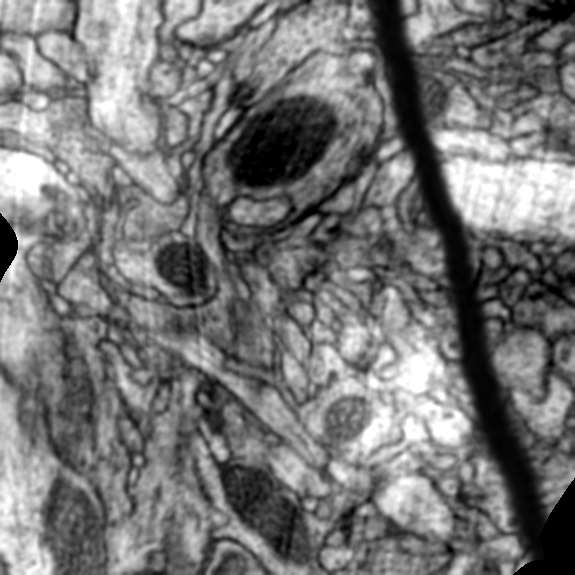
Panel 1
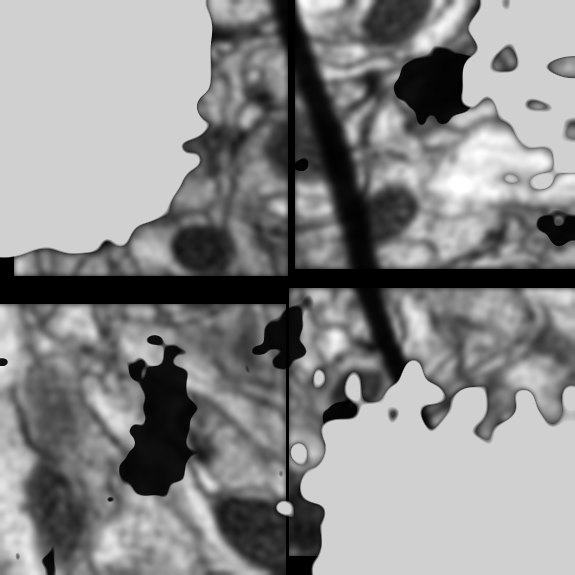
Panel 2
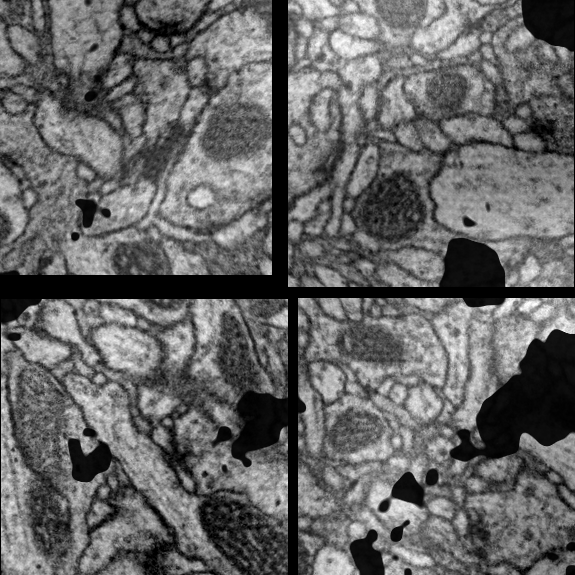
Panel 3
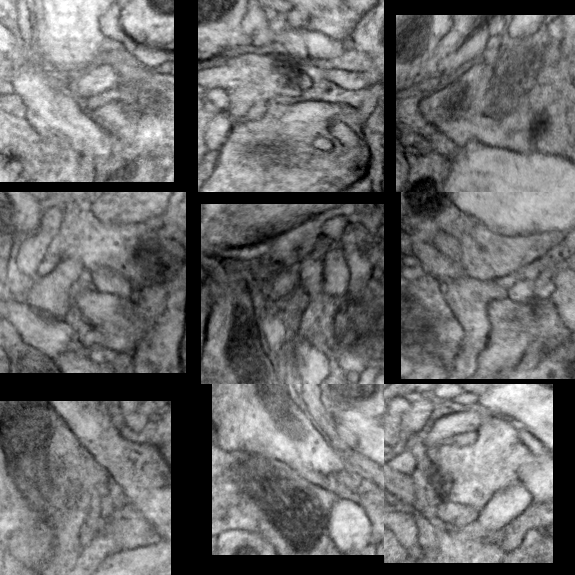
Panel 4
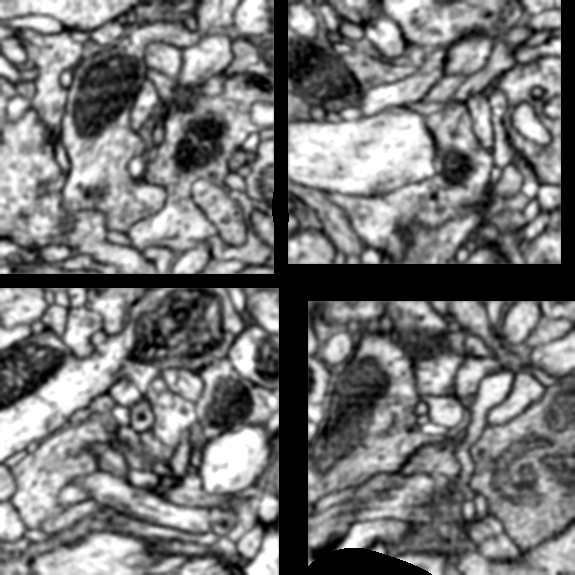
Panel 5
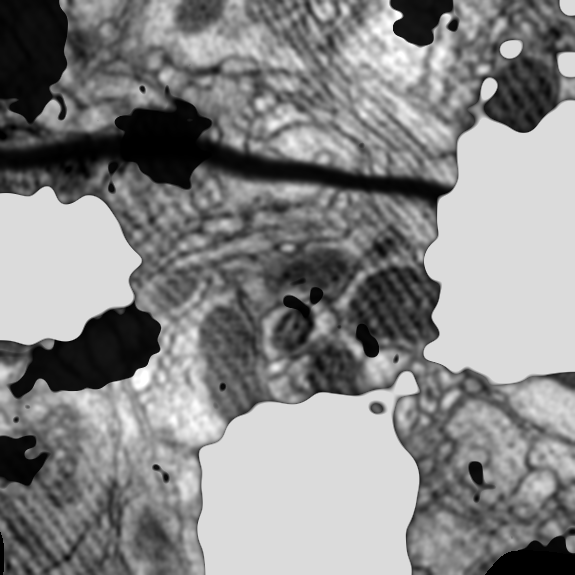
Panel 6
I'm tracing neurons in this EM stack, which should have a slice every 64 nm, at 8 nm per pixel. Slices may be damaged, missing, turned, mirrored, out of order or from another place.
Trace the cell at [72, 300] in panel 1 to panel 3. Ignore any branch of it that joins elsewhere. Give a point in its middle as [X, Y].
[59, 318]

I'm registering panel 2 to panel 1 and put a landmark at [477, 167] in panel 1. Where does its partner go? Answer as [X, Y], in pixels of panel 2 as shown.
[497, 138]

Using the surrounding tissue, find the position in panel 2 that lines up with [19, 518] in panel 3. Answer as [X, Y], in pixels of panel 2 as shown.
[29, 509]

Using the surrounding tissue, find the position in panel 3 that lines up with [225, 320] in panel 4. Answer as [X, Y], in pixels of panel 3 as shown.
[215, 331]

